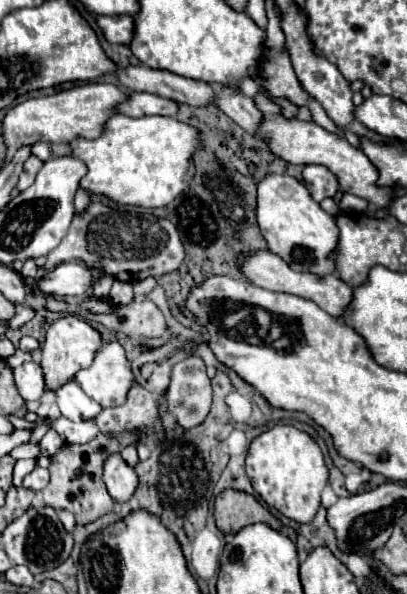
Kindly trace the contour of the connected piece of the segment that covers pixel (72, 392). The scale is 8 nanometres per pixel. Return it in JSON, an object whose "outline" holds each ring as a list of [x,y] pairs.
{"outline":[[[74,380],[62,384],[60,388],[54,390],[56,394],[56,404],[62,412],[62,416],[78,422],[78,420],[88,420],[88,418],[94,418],[102,406],[94,400],[90,400],[82,388],[78,388],[78,384]]]}

